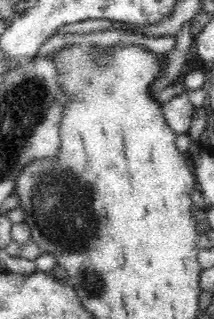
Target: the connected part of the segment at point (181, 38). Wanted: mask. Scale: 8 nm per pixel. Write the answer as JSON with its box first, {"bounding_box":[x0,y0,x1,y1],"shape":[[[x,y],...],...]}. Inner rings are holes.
{"bounding_box":[149,22,195,98],"shape":[[[186,22],[186,24],[178,30],[174,50],[166,55],[168,60],[168,62],[166,62],[166,68],[162,70],[162,76],[158,78],[158,82],[154,82],[154,84],[150,86],[149,94],[153,94],[156,98],[159,96],[160,91],[168,86],[172,86],[178,77],[184,75],[184,73],[189,70],[190,60],[195,59],[194,52],[190,50],[193,42],[190,27],[190,22]]]}

